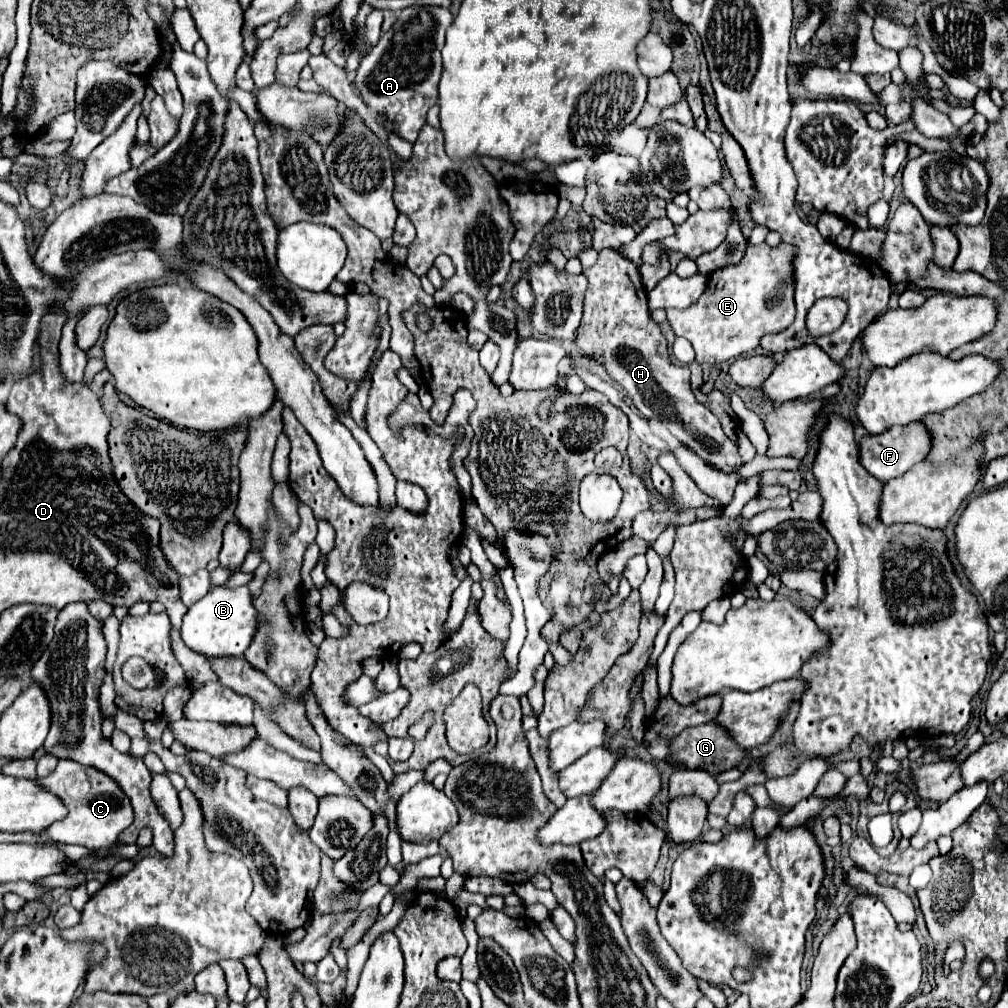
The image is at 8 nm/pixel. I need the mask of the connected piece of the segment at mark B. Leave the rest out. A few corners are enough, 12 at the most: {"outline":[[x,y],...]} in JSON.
{"outline":[[211,587],[181,639],[207,657],[239,657],[257,633],[247,587]]}

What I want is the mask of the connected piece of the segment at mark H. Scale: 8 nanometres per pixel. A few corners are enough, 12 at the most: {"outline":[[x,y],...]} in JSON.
{"outline":[[601,249],[575,333],[647,419],[723,473],[735,443],[669,361],[639,267]]}

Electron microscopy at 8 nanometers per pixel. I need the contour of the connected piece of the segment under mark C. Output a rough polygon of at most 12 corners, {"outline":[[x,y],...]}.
{"outline":[[59,759],[37,781],[69,809],[57,843],[111,847],[133,807],[111,777]]}

